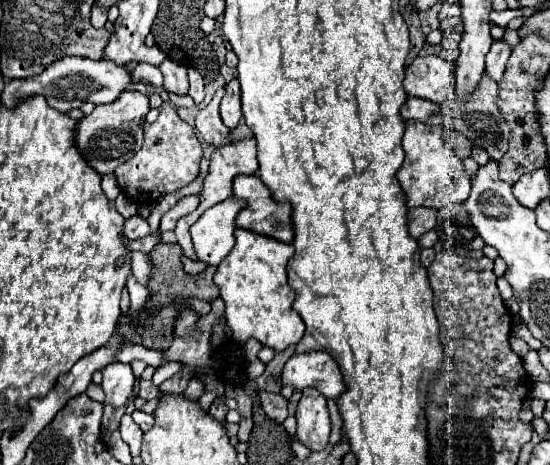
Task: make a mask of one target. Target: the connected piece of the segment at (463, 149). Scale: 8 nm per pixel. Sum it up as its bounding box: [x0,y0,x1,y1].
[444,130,472,160]

